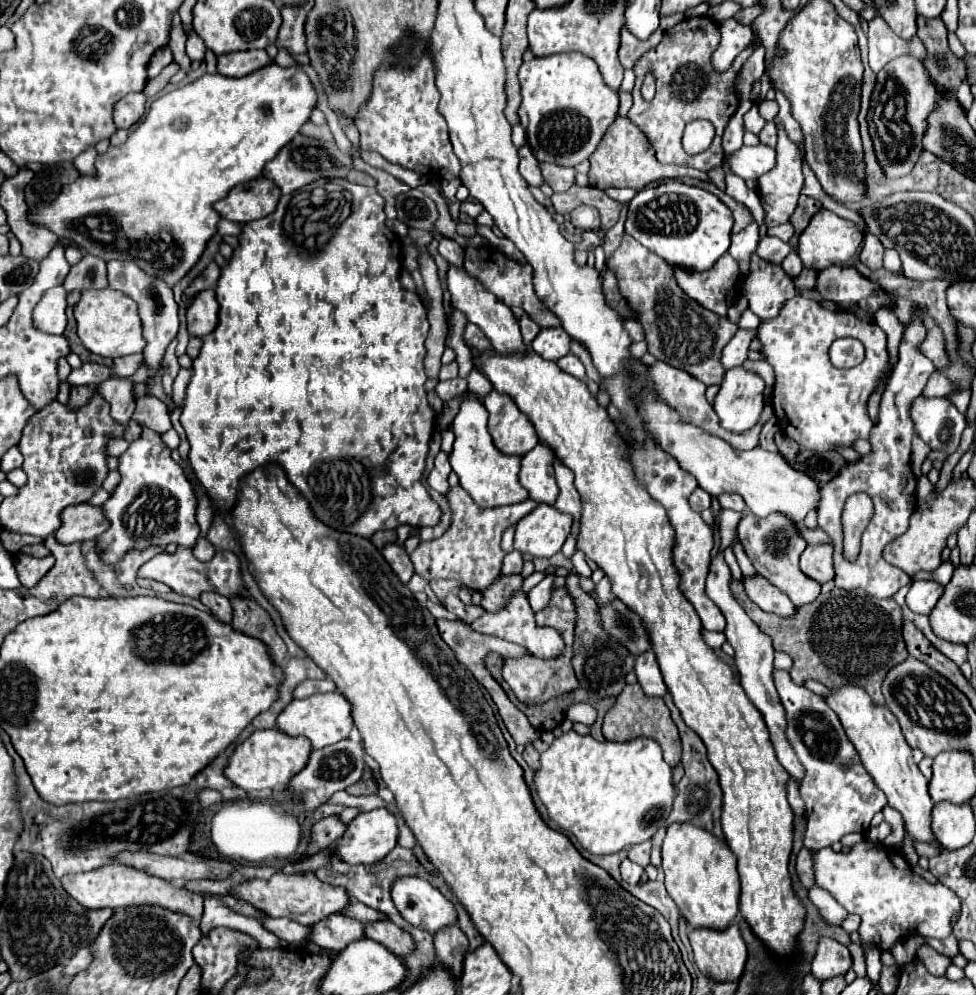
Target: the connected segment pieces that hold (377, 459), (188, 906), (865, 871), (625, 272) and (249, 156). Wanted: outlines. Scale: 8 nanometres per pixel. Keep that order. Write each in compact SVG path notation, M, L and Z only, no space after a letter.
M320 178L310 182L290 194L280 196L276 210L266 218L242 226L238 246L234 248L228 264L220 268L220 278L216 284L216 300L220 304L218 326L202 338L204 344L192 364L194 376L190 378L180 416L190 442L188 458L194 476L214 502L224 502L224 510L230 510L230 506L236 502L238 480L242 476L256 466L276 462L284 468L288 480L310 502L314 514L338 532L370 538L376 530L394 530L400 524L412 524L416 528L438 524L440 508L420 482L434 426L434 410L428 404L424 390L428 380L424 374L424 340L428 334L428 320L420 296L416 292L404 290L400 284L400 254L402 242L386 226L384 198L376 192L376 188L352 184L346 178Z
M106 864L102 868L90 870L90 872L82 872L82 874L66 874L60 878L62 880L62 888L84 908L90 910L98 910L98 908L120 908L120 906L138 906L138 904L158 904L162 908L168 908L172 912L180 912L180 914L188 914L190 918L194 918L196 924L200 924L202 920L202 896L196 892L190 892L182 886L172 886L170 882L150 876L146 872L134 870L130 866L122 866L122 864Z
M862 840L848 854L836 854L832 848L812 852L812 870L816 886L830 892L848 914L862 918L862 946L890 950L900 936L920 934L924 938L948 938L952 934L952 916L960 914L960 898L944 884L930 884L916 874L896 850L876 850Z
M628 234L622 236L620 246L606 262L606 268L616 274L620 294L636 312L636 320L644 328L650 354L674 368L688 370L706 386L720 384L724 378L720 352L736 334L738 326L728 318L706 310L692 298L686 298L682 288L676 284L674 268L656 254L650 254L644 246L638 246L638 242Z
M272 60L264 68L242 78L204 74L202 78L156 98L150 112L144 116L144 122L136 126L128 140L122 146L110 146L104 156L96 158L96 180L94 176L80 176L76 182L66 184L54 202L30 210L30 222L50 226L58 238L68 238L88 254L106 262L132 260L148 274L174 286L196 264L206 242L216 232L220 216L212 204L224 198L238 182L258 178L278 150L310 120L316 100L316 88L300 64L284 68Z

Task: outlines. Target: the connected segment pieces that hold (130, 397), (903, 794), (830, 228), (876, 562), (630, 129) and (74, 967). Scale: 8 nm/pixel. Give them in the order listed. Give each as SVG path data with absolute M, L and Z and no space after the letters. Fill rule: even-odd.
M142 363L140 370L130 378L110 378L110 382L102 382L98 386L100 394L110 402L112 406L112 418L128 424L134 410L136 410L136 398L134 398L134 384L144 382L148 377L148 369Z
M842 686L838 690L832 690L826 702L830 708L836 710L848 740L854 744L856 752L860 754L864 768L872 776L874 784L886 794L888 806L892 806L894 810L902 814L906 834L918 842L938 844L932 832L934 802L928 796L928 780L918 770L912 758L912 748L904 740L904 734L900 732L900 724L896 716L886 706L876 706L870 700L870 696L858 686Z
M820 210L812 216L810 224L798 238L798 256L804 264L804 268L812 270L824 270L832 264L838 266L854 266L858 260L858 250L862 246L864 232L850 220L844 220L828 210Z
M912 314L912 320L906 324L906 330L898 346L898 362L890 378L886 380L886 390L880 400L878 422L870 434L872 454L862 456L860 462L846 466L846 470L842 470L838 478L820 486L822 504L818 504L818 526L830 536L834 544L834 572L836 572L834 582L838 588L844 588L844 590L862 588L864 592L876 598L890 598L902 586L912 582L908 574L904 574L902 570L898 570L896 566L888 564L882 558L882 550L886 544L890 544L892 540L896 540L900 534L906 532L908 520L912 512L916 510L916 476L912 474L912 468L910 468L910 438L914 430L914 424L910 418L910 406L924 390L928 376L934 372L934 364L920 350L920 344L924 342L924 338L926 338L926 326L918 318L918 314ZM856 492L866 492L872 498L874 516L862 534L858 560L848 562L842 556L840 516L842 516L846 498Z
M616 118L612 122L612 126L608 128L606 136L602 138L598 150L590 156L590 186L598 186L600 190L606 188L634 188L634 190L642 190L646 184L654 182L654 180L662 180L662 178L684 178L684 176L692 176L704 182L710 182L706 172L700 172L696 168L686 168L686 166L676 166L676 164L662 164L656 158L654 148L650 146L650 142L646 140L646 134L630 120L630 118Z
M84 946L82 950L78 950L78 952L66 962L64 974L66 974L66 976L74 976L74 974L78 974L80 970L86 970L86 966L90 966L92 960L94 960L92 948L90 948L90 946Z

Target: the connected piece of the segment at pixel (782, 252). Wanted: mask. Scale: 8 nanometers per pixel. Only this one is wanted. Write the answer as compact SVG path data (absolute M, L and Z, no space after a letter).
M764 236L756 250L756 254L760 258L766 258L768 262L774 262L774 264L780 264L788 252L790 252L790 246L786 242L782 242L780 238L772 238L772 236Z

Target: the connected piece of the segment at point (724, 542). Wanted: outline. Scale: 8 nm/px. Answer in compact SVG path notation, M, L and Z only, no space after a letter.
M722 510L720 526L718 526L720 548L728 548L728 546L732 546L732 540L734 540L734 536L736 536L736 528L738 528L738 522L742 520L742 516L744 516L744 514L740 514L740 512Z

